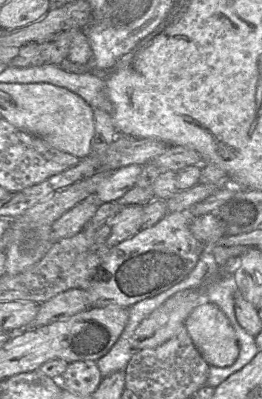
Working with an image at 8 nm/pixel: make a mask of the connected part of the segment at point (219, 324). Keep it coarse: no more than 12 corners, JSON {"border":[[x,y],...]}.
{"border":[[203,300],[184,325],[209,365],[237,360],[235,331]]}

